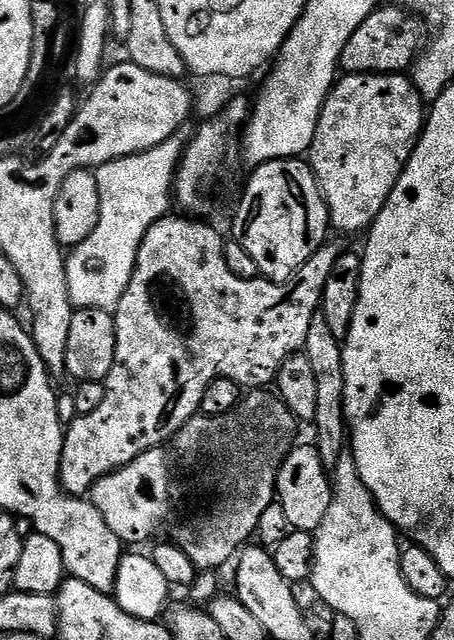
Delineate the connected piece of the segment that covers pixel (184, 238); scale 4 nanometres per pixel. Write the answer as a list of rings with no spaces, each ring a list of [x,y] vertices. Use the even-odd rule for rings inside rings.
[[[167,214],[161,220],[155,222],[148,230],[148,234],[144,234],[144,242],[140,242],[140,250],[136,258],[134,273],[128,282],[128,290],[124,290],[124,294],[114,312],[116,358],[112,362],[112,370],[108,374],[108,378],[104,381],[106,386],[104,402],[100,402],[99,408],[92,410],[92,414],[75,415],[73,417],[74,421],[71,424],[69,421],[65,425],[62,438],[62,457],[60,458],[60,478],[62,479],[62,489],[70,493],[71,496],[85,497],[94,489],[94,483],[97,480],[104,478],[110,472],[116,472],[128,466],[130,462],[140,458],[140,454],[144,454],[153,448],[163,447],[167,443],[165,440],[173,441],[177,437],[178,431],[193,416],[199,415],[204,390],[208,390],[211,382],[217,380],[219,376],[226,376],[229,380],[235,380],[244,390],[266,390],[258,388],[266,388],[269,384],[271,387],[277,381],[280,366],[284,366],[286,359],[289,356],[301,353],[305,349],[308,326],[312,326],[312,318],[319,315],[324,286],[328,282],[328,274],[332,274],[332,266],[340,255],[340,248],[337,248],[333,242],[327,242],[316,250],[316,254],[312,254],[312,258],[307,264],[300,266],[300,270],[296,270],[292,279],[285,282],[275,282],[265,278],[257,280],[236,278],[236,274],[232,274],[232,270],[228,270],[224,239],[222,240],[221,234],[212,225],[206,224],[210,222],[203,222],[198,218],[187,218],[182,214],[174,215]]]

